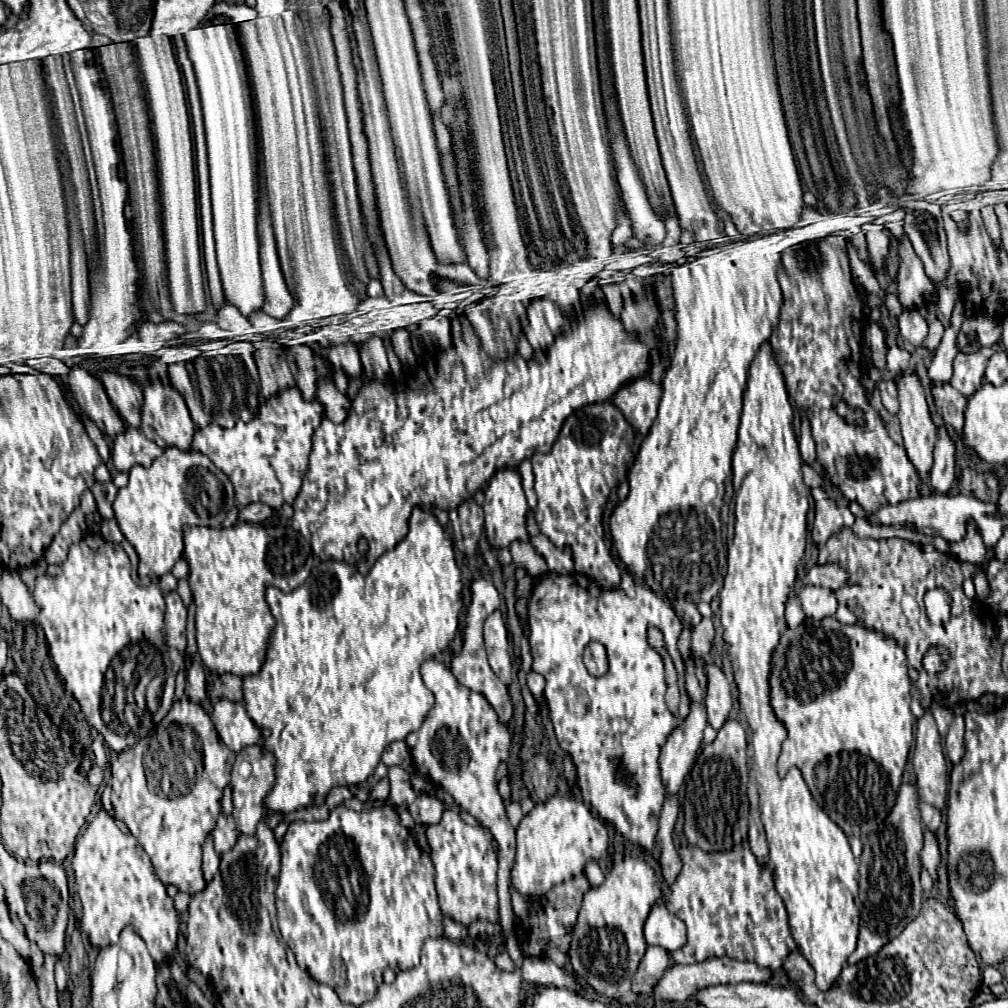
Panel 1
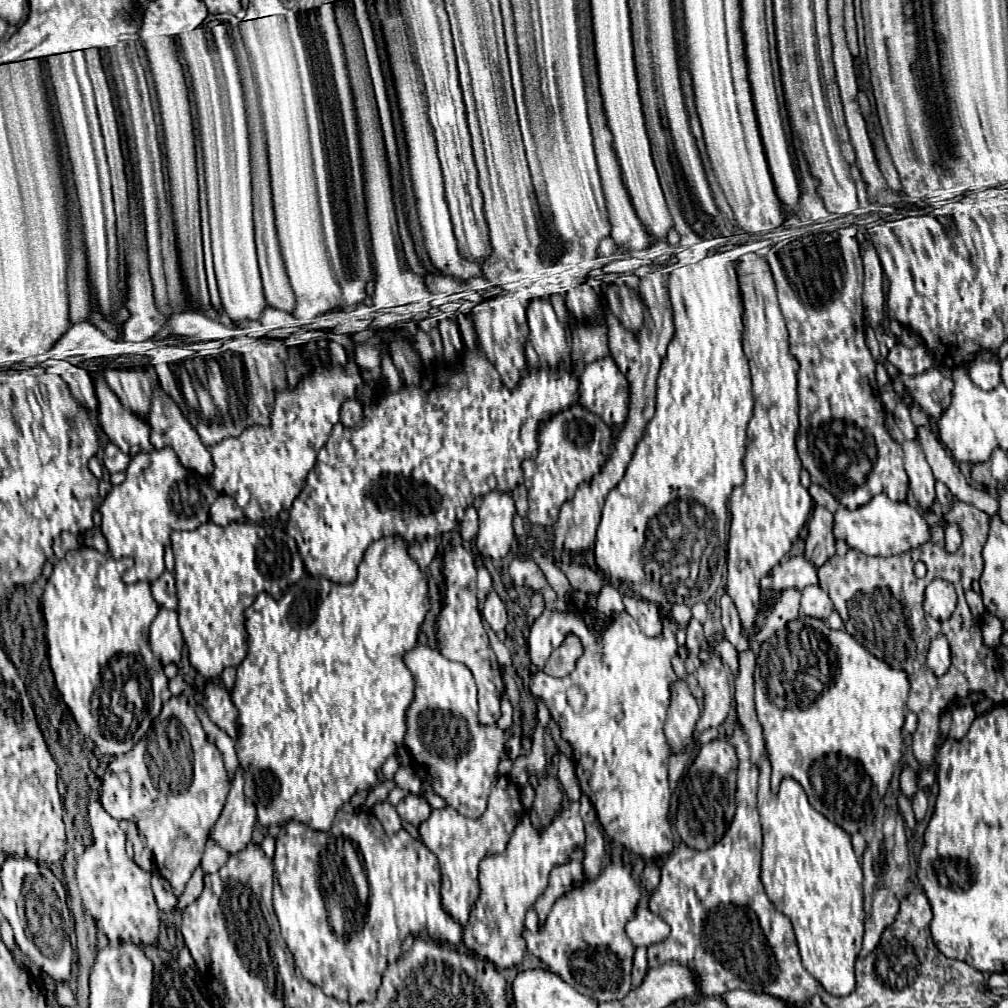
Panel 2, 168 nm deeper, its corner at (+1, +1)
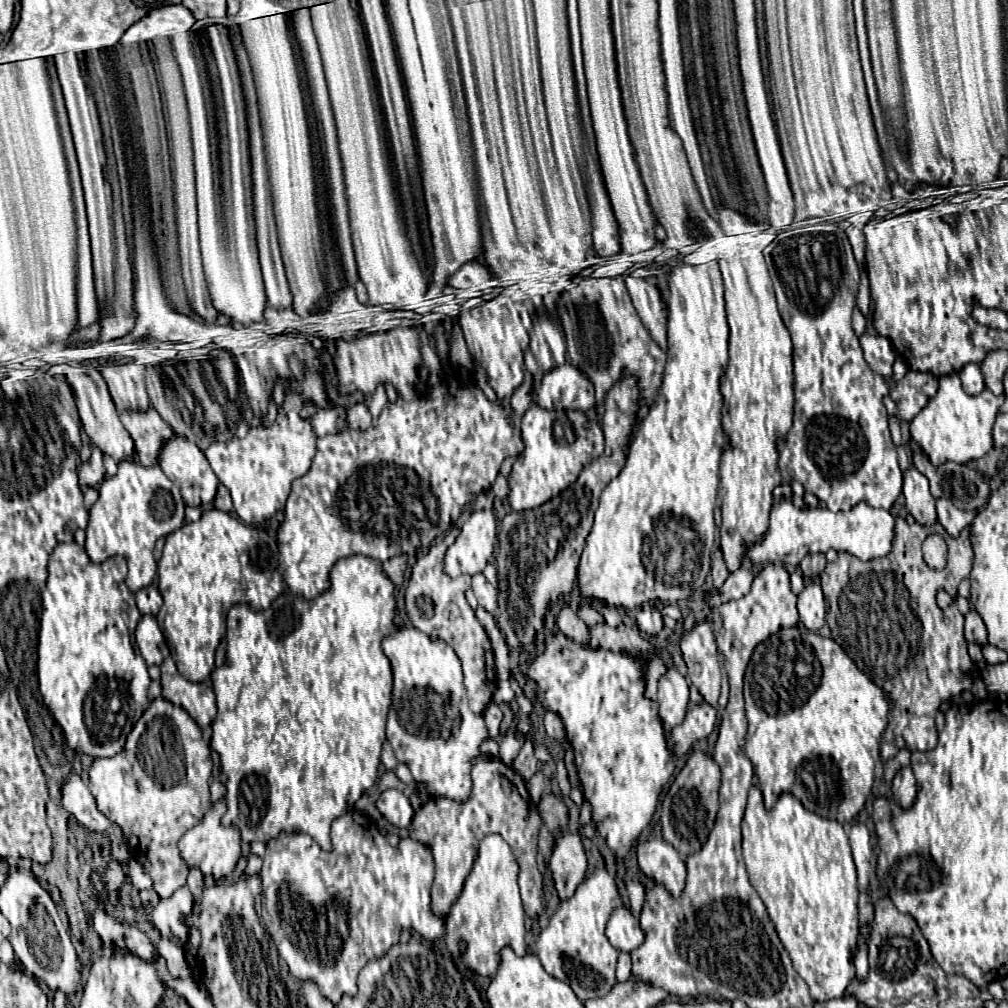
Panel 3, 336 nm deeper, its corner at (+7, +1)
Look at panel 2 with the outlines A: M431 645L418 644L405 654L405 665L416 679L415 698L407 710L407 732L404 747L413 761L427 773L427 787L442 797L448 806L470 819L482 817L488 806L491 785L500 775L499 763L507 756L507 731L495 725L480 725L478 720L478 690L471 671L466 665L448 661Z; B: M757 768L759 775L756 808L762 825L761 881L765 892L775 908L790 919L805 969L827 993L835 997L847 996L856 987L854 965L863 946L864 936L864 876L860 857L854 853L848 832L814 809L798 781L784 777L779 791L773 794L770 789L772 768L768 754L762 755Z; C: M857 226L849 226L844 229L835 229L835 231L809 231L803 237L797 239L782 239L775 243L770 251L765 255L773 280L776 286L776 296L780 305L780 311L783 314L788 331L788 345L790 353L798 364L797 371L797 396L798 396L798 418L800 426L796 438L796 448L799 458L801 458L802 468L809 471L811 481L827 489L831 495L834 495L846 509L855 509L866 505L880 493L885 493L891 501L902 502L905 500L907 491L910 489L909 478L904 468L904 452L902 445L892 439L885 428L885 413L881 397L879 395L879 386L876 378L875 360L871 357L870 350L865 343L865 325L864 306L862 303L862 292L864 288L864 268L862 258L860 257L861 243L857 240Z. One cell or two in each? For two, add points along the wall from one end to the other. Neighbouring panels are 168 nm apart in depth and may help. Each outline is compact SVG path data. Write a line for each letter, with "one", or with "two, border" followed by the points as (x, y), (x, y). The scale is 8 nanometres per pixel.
A: one
B: one
C: one

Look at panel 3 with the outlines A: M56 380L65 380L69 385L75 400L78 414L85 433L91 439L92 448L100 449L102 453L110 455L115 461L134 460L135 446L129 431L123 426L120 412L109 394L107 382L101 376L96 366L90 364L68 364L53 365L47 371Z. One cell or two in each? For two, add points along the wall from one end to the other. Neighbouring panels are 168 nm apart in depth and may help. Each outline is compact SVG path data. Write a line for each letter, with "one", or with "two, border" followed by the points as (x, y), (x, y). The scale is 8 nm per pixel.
A: one

